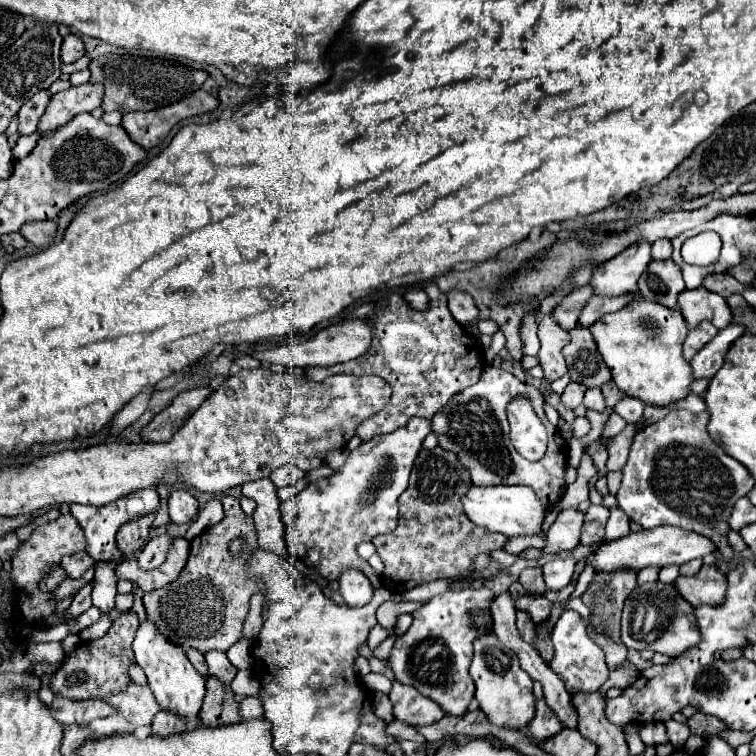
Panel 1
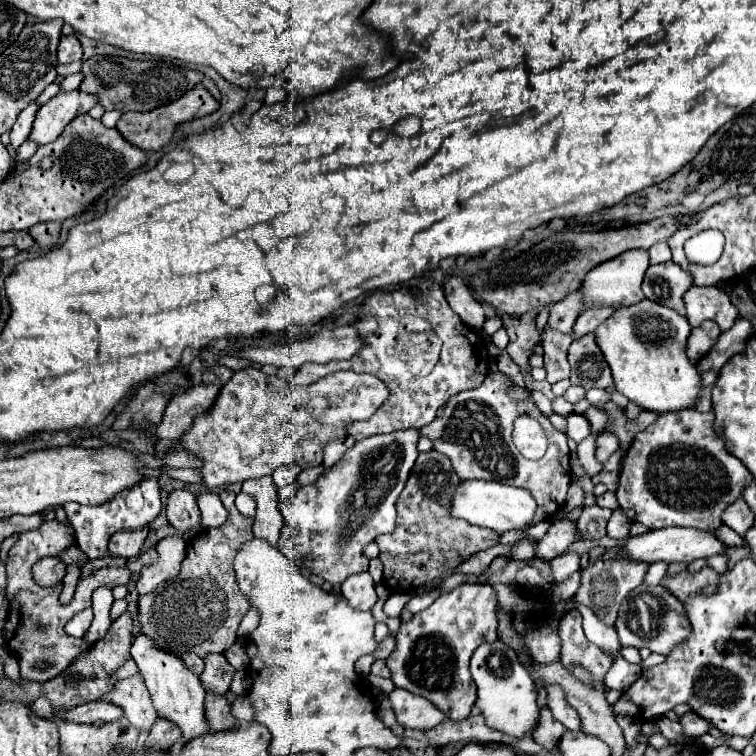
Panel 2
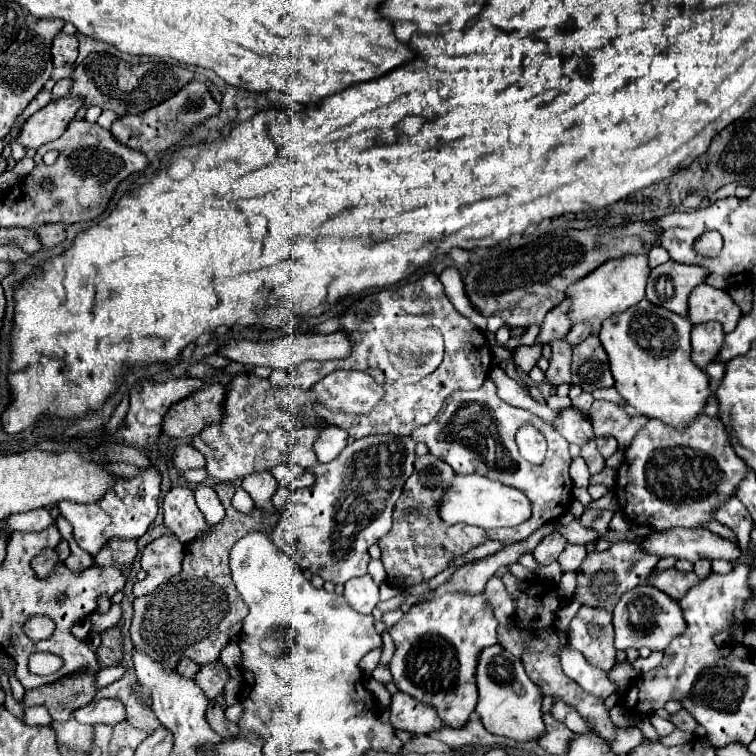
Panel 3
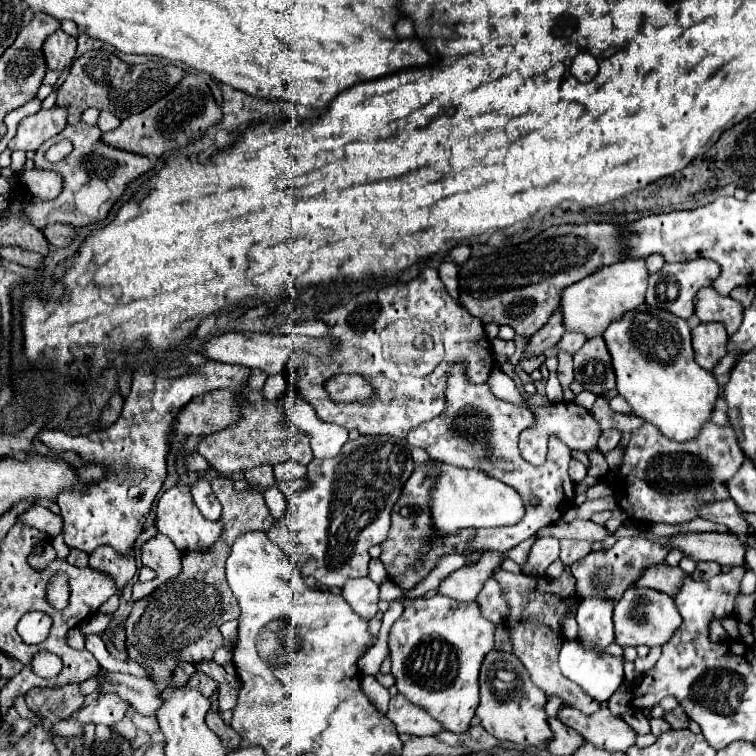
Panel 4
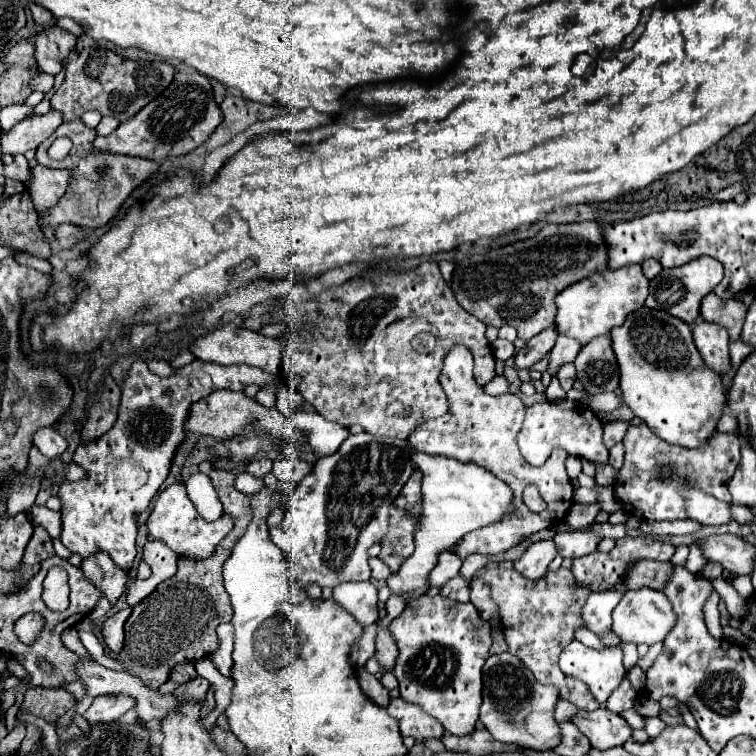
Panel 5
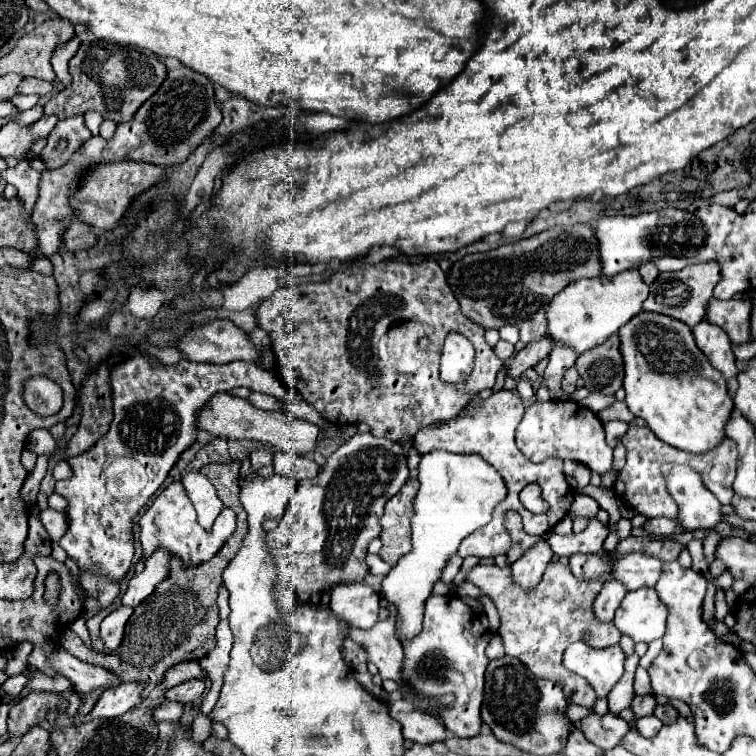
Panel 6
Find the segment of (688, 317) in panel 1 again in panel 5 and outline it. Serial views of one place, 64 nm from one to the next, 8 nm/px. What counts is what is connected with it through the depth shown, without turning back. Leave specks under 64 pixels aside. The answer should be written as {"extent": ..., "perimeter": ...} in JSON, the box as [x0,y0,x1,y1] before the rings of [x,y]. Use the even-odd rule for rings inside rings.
{"extent":[700,292,746,340],"perimeter":[[[714,292],[706,294],[702,304],[700,304],[700,316],[706,322],[716,322],[722,324],[728,334],[730,340],[738,340],[740,338],[740,328],[744,324],[744,316],[746,316],[746,306],[740,300],[724,300],[720,296],[716,296]]]}

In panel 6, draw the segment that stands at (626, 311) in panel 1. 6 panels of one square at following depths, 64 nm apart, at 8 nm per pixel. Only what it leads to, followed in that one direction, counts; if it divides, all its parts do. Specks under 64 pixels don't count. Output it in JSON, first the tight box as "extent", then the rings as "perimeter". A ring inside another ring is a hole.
{"extent":[618,312,732,452],"perimeter":[[[656,312],[636,314],[624,328],[618,330],[620,354],[624,360],[624,390],[626,404],[634,416],[646,420],[646,426],[666,444],[686,452],[706,452],[724,438],[724,424],[732,412],[732,398],[728,396],[724,376],[714,370],[708,358],[694,342],[692,330],[672,318]]]}

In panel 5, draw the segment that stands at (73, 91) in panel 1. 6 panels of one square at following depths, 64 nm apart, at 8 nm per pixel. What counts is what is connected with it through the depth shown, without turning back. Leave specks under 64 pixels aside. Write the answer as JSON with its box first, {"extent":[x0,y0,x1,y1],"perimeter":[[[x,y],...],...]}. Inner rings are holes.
{"extent":[2,110,62,154],"perimeter":[[[50,110],[42,116],[28,116],[18,122],[8,134],[2,134],[2,152],[24,154],[26,150],[36,150],[56,128],[62,124],[62,114]]]}

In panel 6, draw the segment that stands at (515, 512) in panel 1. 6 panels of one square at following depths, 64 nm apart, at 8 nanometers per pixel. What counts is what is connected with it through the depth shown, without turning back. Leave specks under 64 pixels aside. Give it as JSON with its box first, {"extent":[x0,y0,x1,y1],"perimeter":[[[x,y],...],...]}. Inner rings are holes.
{"extent":[382,450,508,640],"perimeter":[[[440,450],[422,454],[418,480],[420,490],[414,500],[412,516],[412,552],[402,556],[382,582],[382,596],[398,608],[396,636],[400,640],[412,638],[420,632],[424,600],[430,596],[434,582],[440,578],[448,556],[456,554],[456,548],[468,534],[492,520],[494,508],[508,494],[500,474],[480,456],[460,456]]]}

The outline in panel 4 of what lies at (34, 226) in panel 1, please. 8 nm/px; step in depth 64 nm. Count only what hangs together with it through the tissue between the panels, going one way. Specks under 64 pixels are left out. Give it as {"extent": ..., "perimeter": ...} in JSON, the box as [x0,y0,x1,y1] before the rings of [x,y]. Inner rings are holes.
{"extent":[42,224,74,246],"perimeter":[[[50,224],[46,228],[42,228],[46,240],[50,242],[50,246],[68,246],[72,242],[74,236],[74,228],[70,224]]]}

